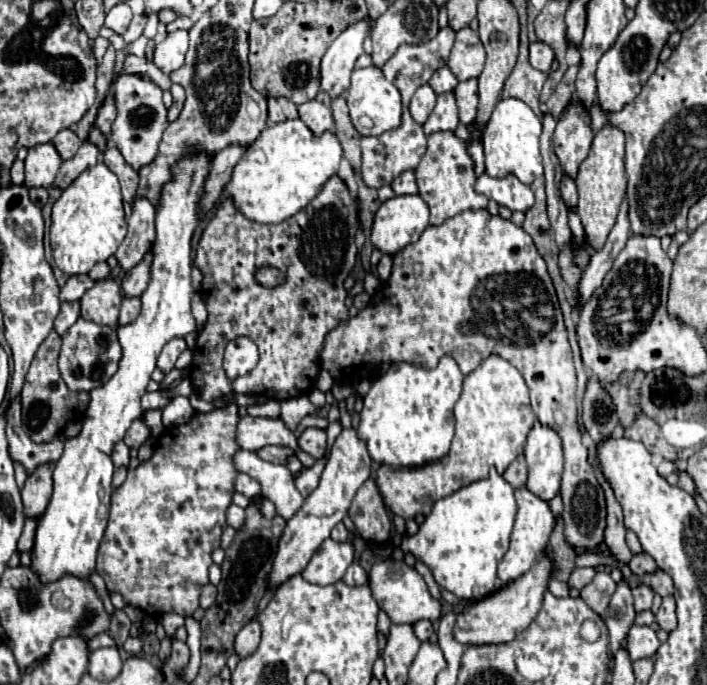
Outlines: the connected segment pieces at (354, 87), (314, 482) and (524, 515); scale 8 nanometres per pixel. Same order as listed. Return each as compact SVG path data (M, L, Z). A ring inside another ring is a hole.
M364 67L364 69L354 69L352 73L352 85L344 93L348 107L350 107L350 119L360 135L382 135L388 129L394 129L400 123L402 115L402 103L400 103L400 91L394 83L390 83L378 67ZM366 115L372 119L372 127L364 127L360 123L360 117Z
M326 457L320 459L320 461L316 461L310 469L304 469L300 473L300 477L296 479L296 489L302 493L302 497L308 497L318 487L318 479L320 479L324 463L326 463Z
M526 485L518 487L514 491L514 497L516 497L518 511L516 511L516 521L514 521L514 529L512 529L512 541L510 541L508 553L504 555L502 563L498 565L498 577L502 583L510 583L510 581L518 579L532 567L532 563L544 553L550 533L554 529L554 521L556 521L550 505L544 499L536 497L532 491L528 491Z

